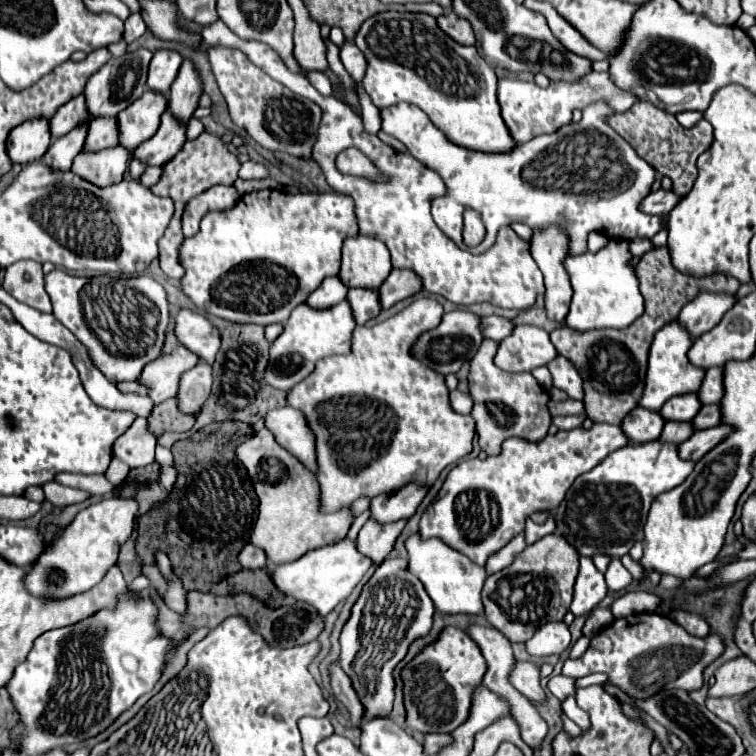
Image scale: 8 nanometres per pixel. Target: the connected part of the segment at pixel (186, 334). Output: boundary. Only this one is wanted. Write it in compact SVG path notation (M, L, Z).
M181 309L175 317L173 333L177 341L199 357L203 363L213 363L219 349L219 331L209 323L207 317L191 309Z

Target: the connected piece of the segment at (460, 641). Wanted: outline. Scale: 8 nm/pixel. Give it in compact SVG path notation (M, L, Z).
M443 627L439 637L401 669L407 727L421 733L451 733L457 729L469 715L471 693L483 681L485 669L477 643L459 627Z

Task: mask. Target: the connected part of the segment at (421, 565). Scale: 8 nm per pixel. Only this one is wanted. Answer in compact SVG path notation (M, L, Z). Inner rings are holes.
M413 533L405 541L405 549L409 553L409 571L425 585L425 591L433 599L437 611L471 613L471 615L483 613L481 589L487 579L487 573L483 567L473 565L473 561L469 561L469 557L465 557L463 553L445 545L437 537L423 539L419 533Z

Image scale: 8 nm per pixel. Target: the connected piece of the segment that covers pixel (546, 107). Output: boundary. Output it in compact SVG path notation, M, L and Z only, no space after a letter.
M595 71L589 73L589 77L585 77L585 81L577 81L577 83L557 81L557 83L549 83L547 89L541 89L535 83L525 83L525 81L517 81L517 79L513 79L513 81L499 79L497 97L499 97L499 105L501 105L501 115L503 115L505 123L509 123L509 131L513 133L513 139L517 139L517 143L531 141L531 137L537 137L543 133L553 133L561 125L567 125L571 121L573 109L585 109L597 101L605 101L615 113L625 113L639 101L637 95L633 95L625 89L619 89L611 81L609 73L595 73Z

